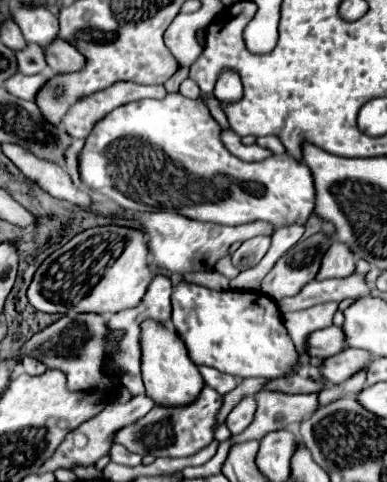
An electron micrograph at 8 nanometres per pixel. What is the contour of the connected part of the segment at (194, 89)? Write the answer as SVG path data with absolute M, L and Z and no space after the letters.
M187 78L187 80L183 80L183 82L181 82L179 92L181 92L183 96L187 96L187 98L199 98L199 96L201 96L199 86L197 86L197 84L195 84L191 78Z

